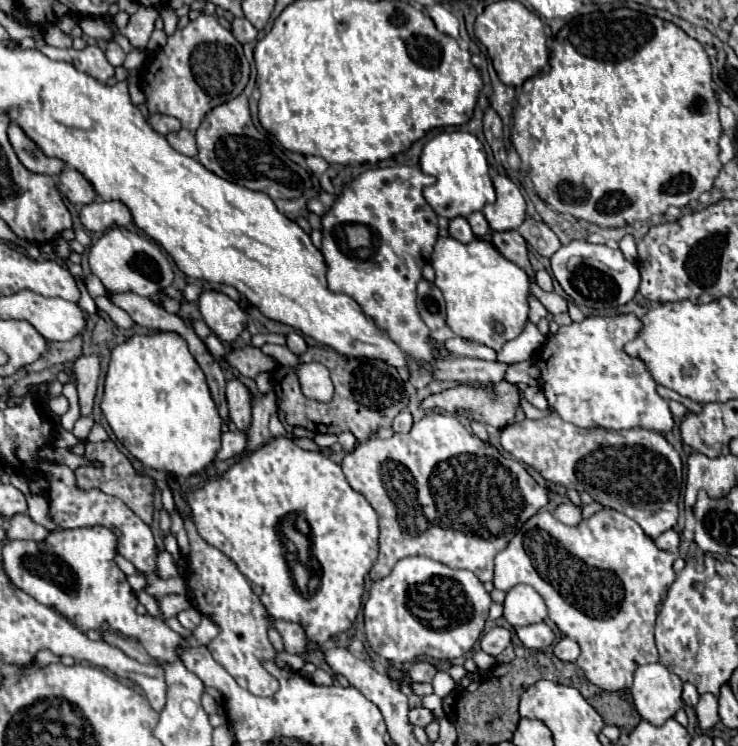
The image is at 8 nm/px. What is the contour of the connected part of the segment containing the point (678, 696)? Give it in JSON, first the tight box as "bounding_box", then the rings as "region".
{"bounding_box":[630,663,682,727],"region":[[[662,663],[638,667],[630,693],[640,717],[656,727],[682,709],[682,681]]]}

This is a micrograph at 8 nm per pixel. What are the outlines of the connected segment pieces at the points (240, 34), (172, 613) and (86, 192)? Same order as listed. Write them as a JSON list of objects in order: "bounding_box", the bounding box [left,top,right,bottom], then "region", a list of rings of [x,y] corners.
[{"bounding_box":[232,17,258,43],"region":[[[246,17],[232,21],[232,33],[234,33],[234,37],[236,37],[240,43],[250,43],[250,41],[254,41],[256,35],[258,35],[256,27],[254,27]]]},{"bounding_box":[160,595,192,617],"region":[[[168,595],[160,601],[160,611],[164,617],[176,617],[180,611],[190,609],[192,603],[186,595]]]},{"bounding_box":[60,167,96,205],"region":[[[66,167],[60,173],[60,189],[68,197],[68,201],[74,205],[88,205],[96,201],[96,191],[92,183],[74,167]]]}]

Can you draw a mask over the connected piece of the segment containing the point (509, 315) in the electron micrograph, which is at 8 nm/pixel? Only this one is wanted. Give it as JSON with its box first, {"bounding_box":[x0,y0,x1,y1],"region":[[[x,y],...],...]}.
{"bounding_box":[432,235,530,351],"region":[[[450,235],[438,237],[432,251],[432,267],[436,271],[434,285],[446,299],[446,323],[456,335],[500,351],[506,341],[522,333],[528,323],[530,277],[490,241],[474,237],[470,243],[458,243]]]}

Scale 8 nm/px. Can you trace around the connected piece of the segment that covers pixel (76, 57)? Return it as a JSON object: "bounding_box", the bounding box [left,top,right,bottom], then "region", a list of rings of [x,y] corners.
{"bounding_box":[38,41,114,81],"region":[[[38,41],[38,49],[52,59],[76,65],[76,69],[82,73],[88,73],[90,77],[94,77],[98,81],[106,81],[114,75],[114,67],[108,63],[104,51],[98,45],[88,45],[82,50],[58,49],[58,53],[56,53],[54,47],[46,45],[44,41]]]}

